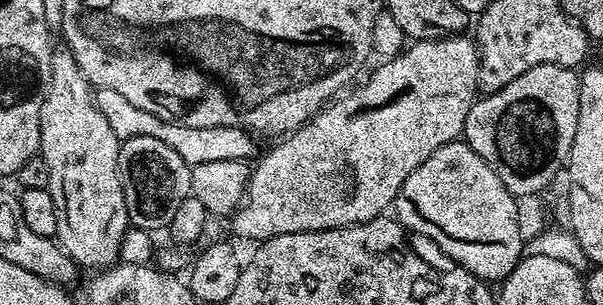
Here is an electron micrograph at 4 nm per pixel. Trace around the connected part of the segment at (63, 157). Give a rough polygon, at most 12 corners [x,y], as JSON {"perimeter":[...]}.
{"perimeter":[[72,51],[51,55],[40,156],[56,238],[120,262],[120,139]]}

